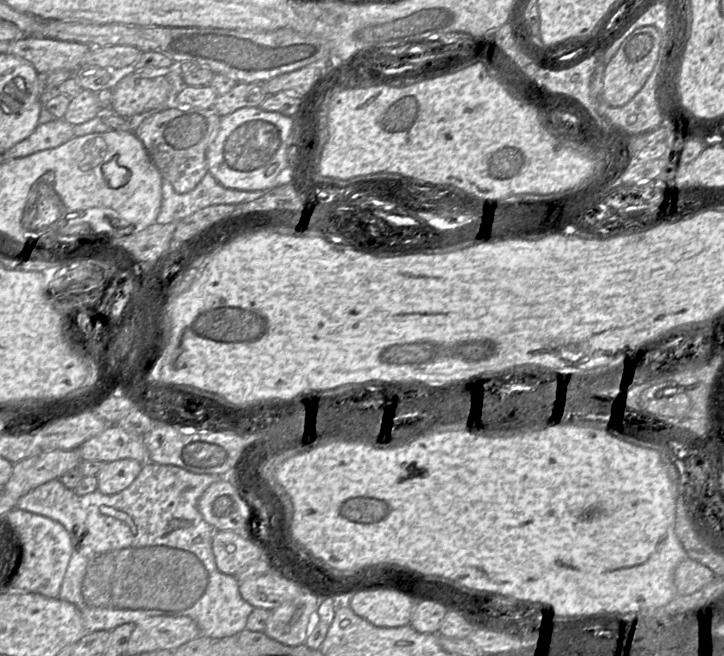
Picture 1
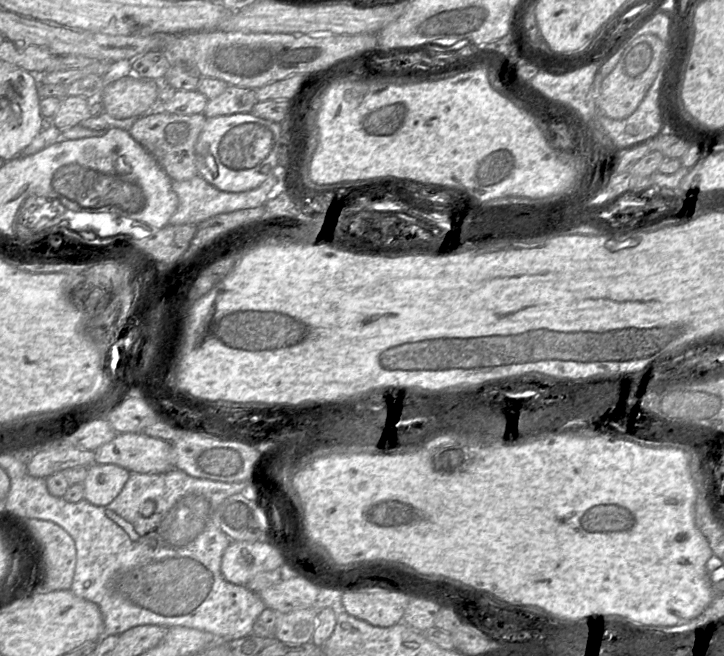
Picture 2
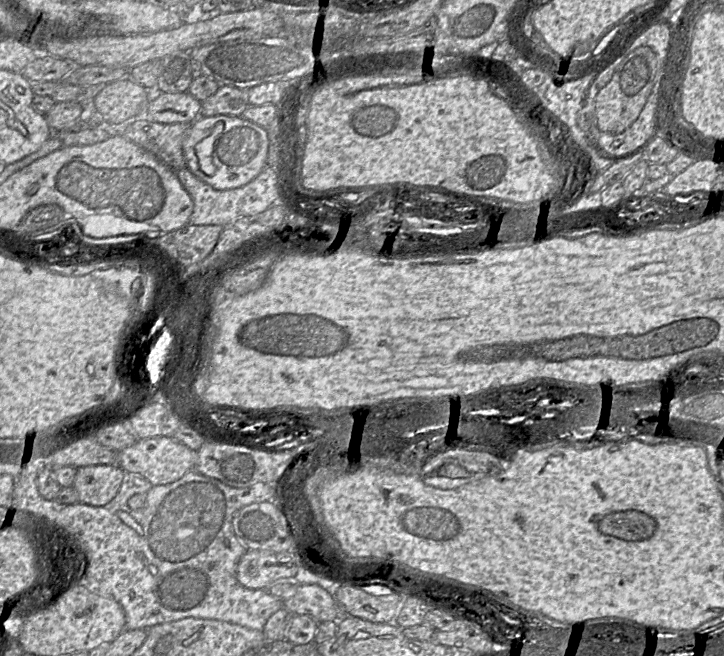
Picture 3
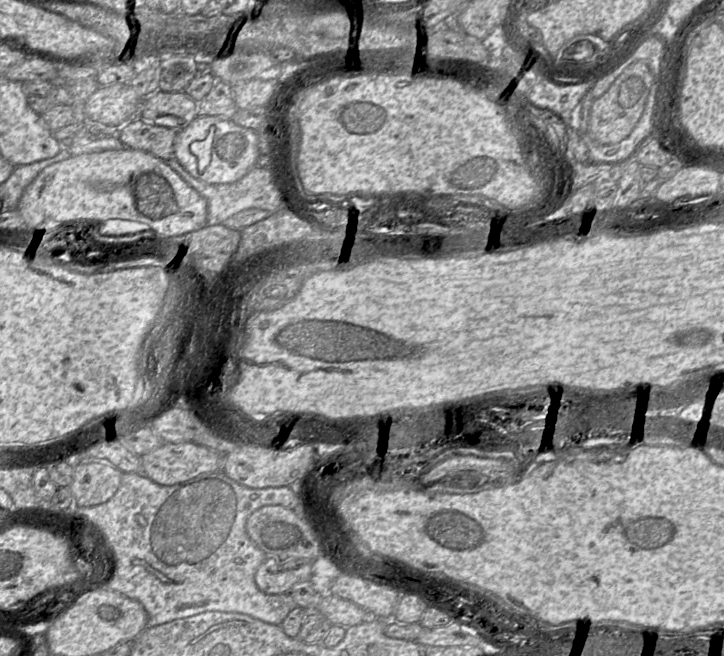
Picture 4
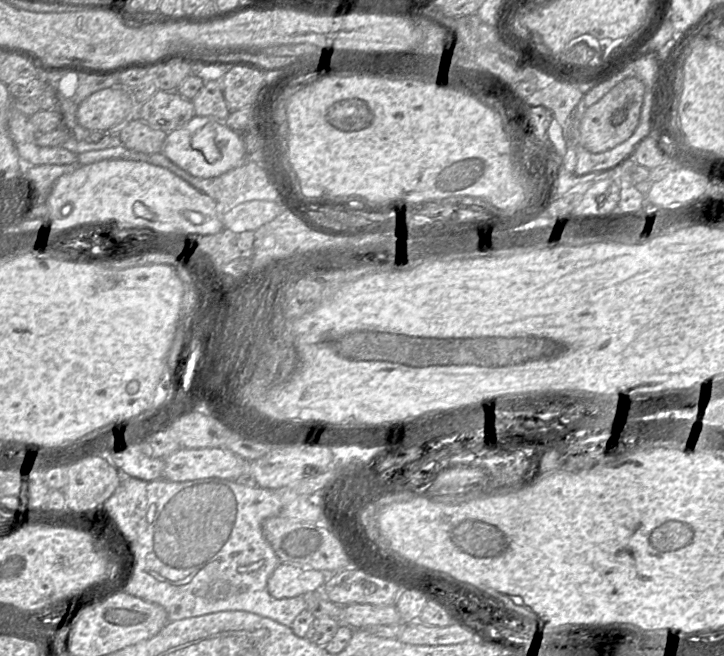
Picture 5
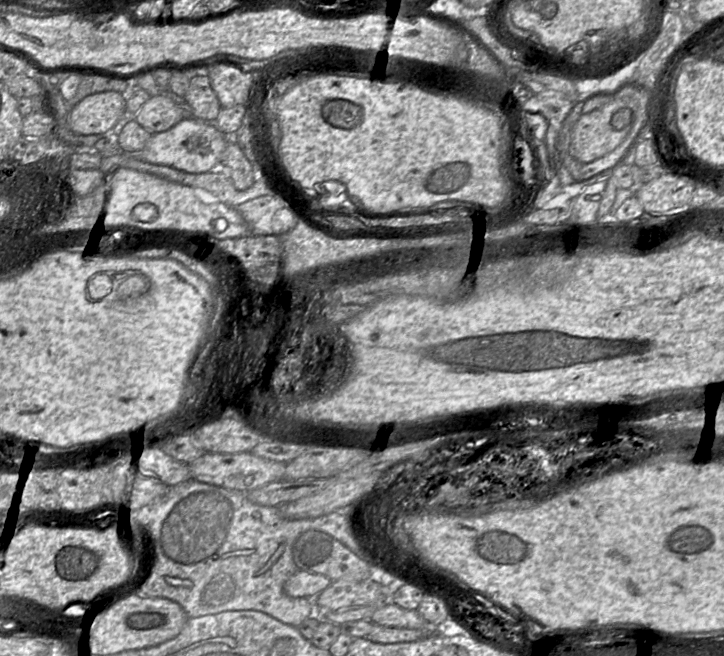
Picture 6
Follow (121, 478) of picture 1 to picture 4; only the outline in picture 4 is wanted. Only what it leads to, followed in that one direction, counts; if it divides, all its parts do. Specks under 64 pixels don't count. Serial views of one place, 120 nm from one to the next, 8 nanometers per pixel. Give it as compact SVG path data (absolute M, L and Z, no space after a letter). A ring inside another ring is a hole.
M80 463L70 484L75 504L91 507L107 502L120 487L122 473L102 463Z

